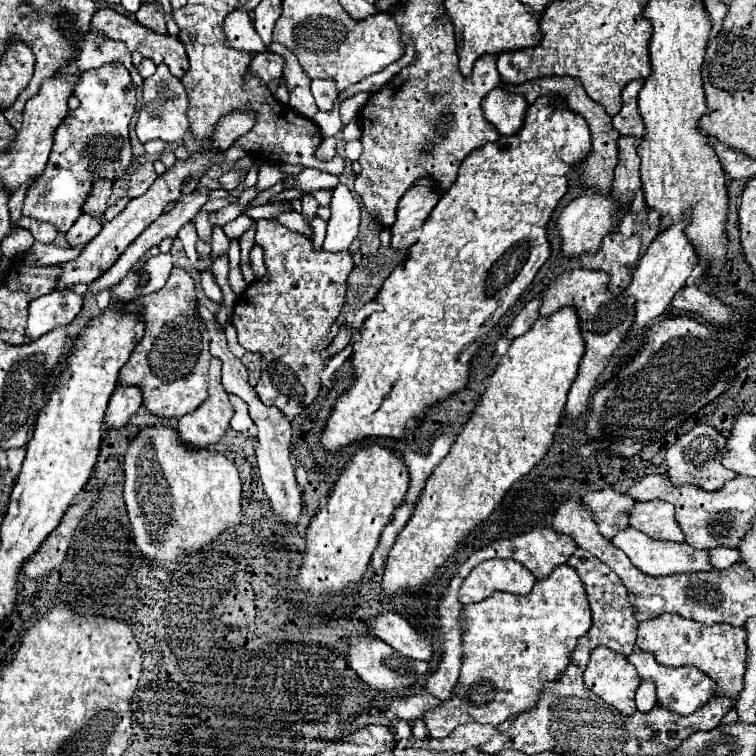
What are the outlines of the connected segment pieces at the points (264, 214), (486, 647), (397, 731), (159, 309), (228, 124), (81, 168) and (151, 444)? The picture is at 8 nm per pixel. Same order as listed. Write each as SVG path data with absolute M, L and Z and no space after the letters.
M264 204L264 206L252 208L252 210L244 212L244 214L248 214L248 216L254 218L254 220L260 220L260 218L276 218L276 214L282 212L282 210L286 210L286 208L292 208L292 206L290 206L290 204L284 204L284 206L278 206L278 204Z
M560 564L548 578L536 580L534 588L526 596L494 592L478 604L464 606L464 660L460 678L454 686L452 698L442 702L442 706L426 712L424 724L430 732L430 738L446 738L456 726L468 722L498 726L510 716L518 716L534 708L546 684L558 680L566 672L578 638L584 636L590 626L592 610L588 604L584 582L578 578L578 572L574 572L574 568L570 568L568 564Z
M404 720L392 722L392 732L394 732L396 740L402 740L402 738L410 738L410 736L412 736L412 728L410 728L410 724L404 722Z
M174 268L162 290L130 302L134 316L144 320L146 332L134 348L130 360L120 372L124 386L138 386L144 396L144 406L160 418L180 418L194 412L208 398L208 332L196 316L194 280L184 268Z
M232 112L230 116L224 116L218 122L218 128L214 132L214 150L224 152L226 148L232 146L232 142L242 136L244 132L248 132L254 124L254 116L250 112Z
M120 62L86 70L74 88L74 96L80 100L80 106L58 126L48 168L40 180L28 188L22 208L24 216L50 222L60 232L68 232L84 214L82 206L92 192L94 180L116 182L124 178L132 164L128 126L136 108L136 88L128 70Z
M142 428L126 450L124 474L124 502L132 524L134 544L146 562L148 554L160 562L176 562L180 556L202 552L202 548L212 544L220 534L242 524L242 482L238 470L220 452L192 452L180 442L174 428Z

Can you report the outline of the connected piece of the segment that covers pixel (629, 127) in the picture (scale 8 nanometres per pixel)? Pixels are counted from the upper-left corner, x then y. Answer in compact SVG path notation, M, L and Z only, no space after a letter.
M634 80L630 82L624 90L622 90L622 110L612 118L614 122L614 130L618 130L622 136L634 136L634 138L642 138L644 136L644 122L638 114L638 90L642 88L642 80Z

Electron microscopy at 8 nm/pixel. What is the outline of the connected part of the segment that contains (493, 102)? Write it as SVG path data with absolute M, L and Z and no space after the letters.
M500 86L494 88L484 100L486 120L492 122L498 128L498 132L504 136L510 136L518 132L518 128L522 128L526 108L528 108L528 102L524 96L508 92Z

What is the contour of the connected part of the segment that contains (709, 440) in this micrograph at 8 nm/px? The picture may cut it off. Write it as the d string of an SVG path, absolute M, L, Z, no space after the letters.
M696 424L688 434L680 436L674 444L668 446L666 452L666 466L668 466L668 478L674 486L682 484L694 484L704 490L720 490L728 480L734 480L736 474L722 466L722 454L726 452L728 438L722 436L720 430L708 424Z

